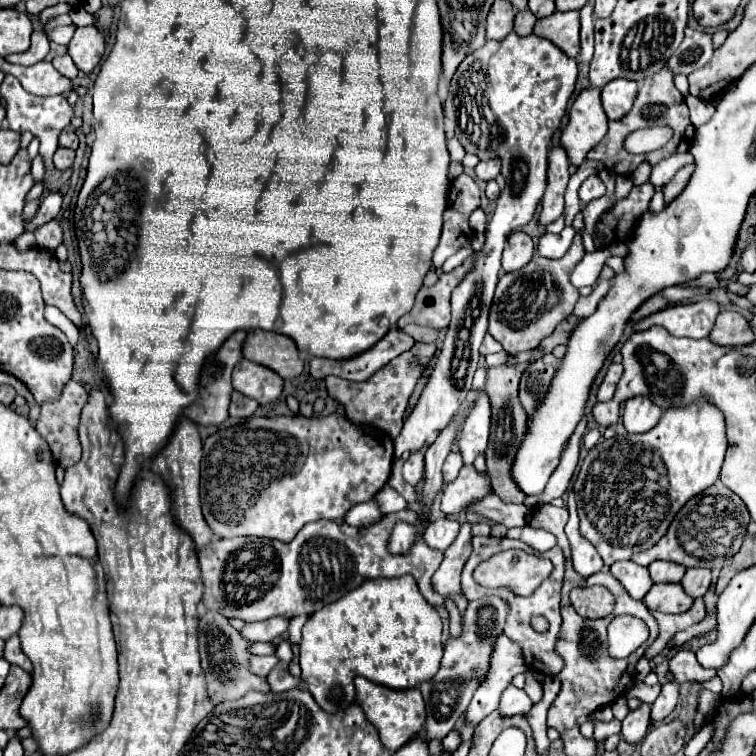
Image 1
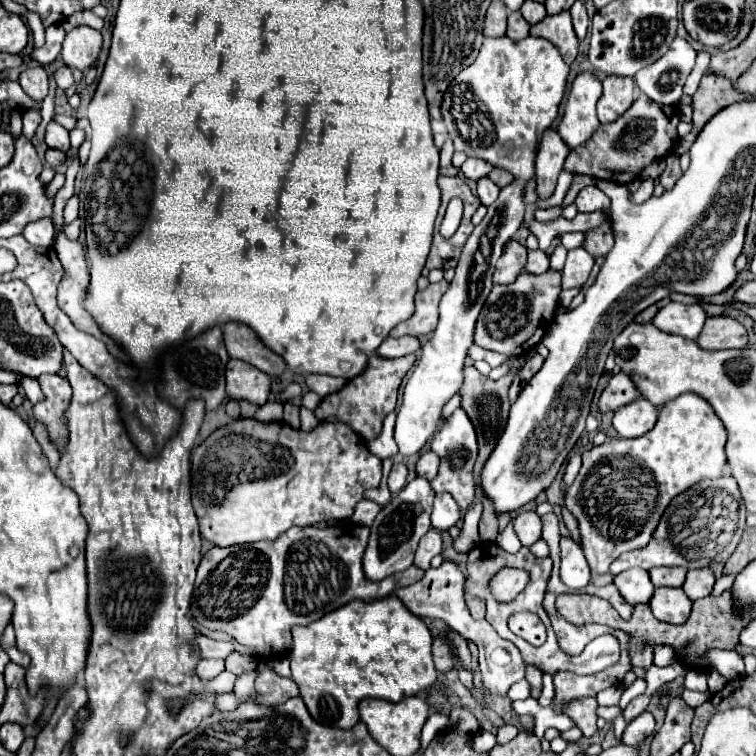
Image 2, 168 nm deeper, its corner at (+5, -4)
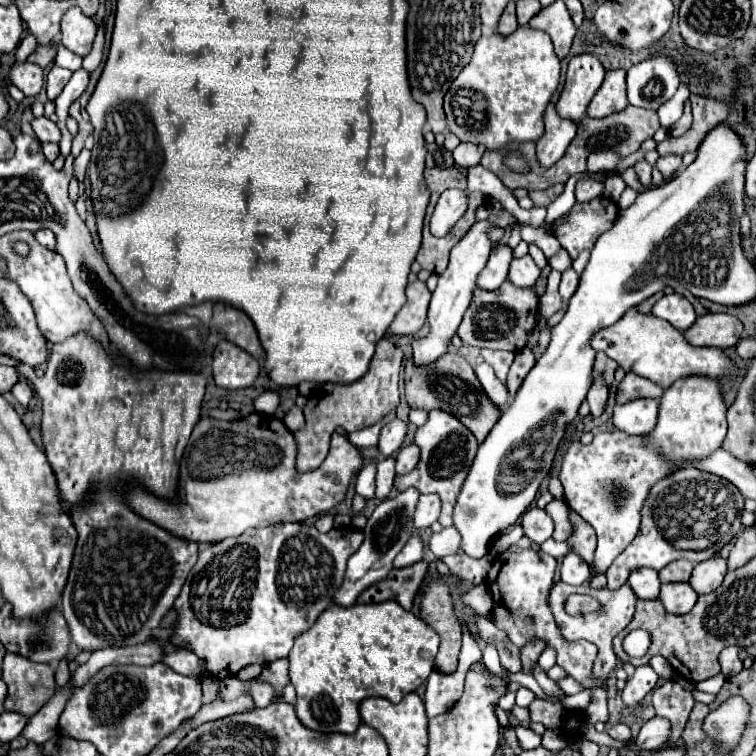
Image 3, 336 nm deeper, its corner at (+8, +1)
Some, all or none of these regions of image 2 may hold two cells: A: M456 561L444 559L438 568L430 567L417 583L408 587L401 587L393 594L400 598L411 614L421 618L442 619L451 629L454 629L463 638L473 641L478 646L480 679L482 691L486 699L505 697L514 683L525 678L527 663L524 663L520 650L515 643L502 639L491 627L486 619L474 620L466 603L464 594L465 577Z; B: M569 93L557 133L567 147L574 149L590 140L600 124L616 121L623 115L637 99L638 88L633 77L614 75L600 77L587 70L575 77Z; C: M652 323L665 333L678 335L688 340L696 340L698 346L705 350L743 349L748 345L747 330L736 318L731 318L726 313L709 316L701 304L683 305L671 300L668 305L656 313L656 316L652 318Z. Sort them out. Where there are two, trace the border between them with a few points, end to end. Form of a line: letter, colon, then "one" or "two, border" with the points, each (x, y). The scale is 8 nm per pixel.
A: one
B: two, border (602, 77), (600, 80), (602, 92), (596, 103), (596, 116), (601, 123)
C: two, border (709, 316), (705, 319), (697, 340)

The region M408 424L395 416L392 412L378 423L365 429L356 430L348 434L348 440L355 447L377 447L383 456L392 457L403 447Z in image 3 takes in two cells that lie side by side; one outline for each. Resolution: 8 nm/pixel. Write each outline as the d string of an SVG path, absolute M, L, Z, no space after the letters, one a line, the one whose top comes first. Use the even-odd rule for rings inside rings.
M392 412L389 415L382 418L382 420L378 423L373 424L373 426L369 426L365 429L356 430L356 432L350 432L348 434L348 440L355 447L359 448L372 448L377 446L377 442L379 441L379 433L381 433L381 429L383 429L383 425L387 424L387 422L395 419L395 413Z
M397 417L387 422L387 424L384 424L381 433L379 433L379 441L376 446L377 450L383 456L395 456L398 450L405 445L404 440L406 440L407 428L408 424Z

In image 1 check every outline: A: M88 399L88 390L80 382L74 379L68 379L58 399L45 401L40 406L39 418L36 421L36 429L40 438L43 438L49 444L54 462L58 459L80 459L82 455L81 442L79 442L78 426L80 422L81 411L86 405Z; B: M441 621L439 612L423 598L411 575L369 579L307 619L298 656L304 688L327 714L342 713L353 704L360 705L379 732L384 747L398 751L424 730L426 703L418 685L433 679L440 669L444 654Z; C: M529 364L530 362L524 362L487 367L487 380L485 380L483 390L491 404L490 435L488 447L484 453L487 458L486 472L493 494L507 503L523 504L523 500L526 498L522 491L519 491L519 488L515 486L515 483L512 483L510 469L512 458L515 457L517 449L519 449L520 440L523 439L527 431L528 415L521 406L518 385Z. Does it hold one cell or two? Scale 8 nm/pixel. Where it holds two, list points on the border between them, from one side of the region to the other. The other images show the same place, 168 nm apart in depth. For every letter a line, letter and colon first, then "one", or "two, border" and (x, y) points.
A: one
B: two, border (417, 688), (393, 689), (359, 675), (353, 681), (356, 703)
C: one

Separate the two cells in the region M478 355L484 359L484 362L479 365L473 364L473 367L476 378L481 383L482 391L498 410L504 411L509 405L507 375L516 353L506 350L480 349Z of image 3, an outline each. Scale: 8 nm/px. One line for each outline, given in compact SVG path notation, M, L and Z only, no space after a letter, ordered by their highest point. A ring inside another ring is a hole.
M480 349L478 350L478 355L484 359L487 365L492 366L497 379L506 383L507 375L516 353L506 350Z
M485 362L482 364L473 364L476 378L481 383L482 391L490 398L491 403L494 403L496 408L504 411L509 405L509 393L506 383L497 379L497 376L492 370L492 366Z

